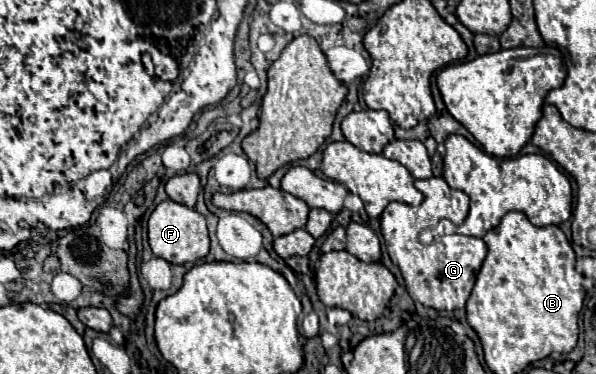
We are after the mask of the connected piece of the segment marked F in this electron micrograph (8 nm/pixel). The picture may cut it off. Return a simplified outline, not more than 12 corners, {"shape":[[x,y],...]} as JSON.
{"shape":[[160,202],[148,220],[152,252],[170,264],[210,250],[206,218]]}

